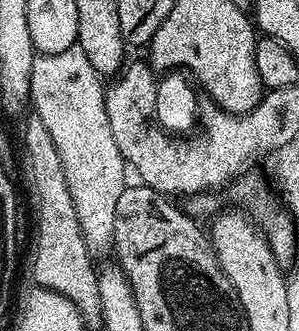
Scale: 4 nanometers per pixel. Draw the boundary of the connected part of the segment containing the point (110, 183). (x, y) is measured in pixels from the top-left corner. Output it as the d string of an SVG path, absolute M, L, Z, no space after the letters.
M79 45L69 47L65 52L39 54L31 65L31 96L33 112L49 128L53 144L61 156L61 168L65 168L65 184L69 184L69 196L73 196L73 208L77 208L77 220L81 220L81 232L92 252L99 252L112 245L111 237L117 216L117 200L129 184L128 167L121 152L113 141L113 131L109 129L109 116L105 112L105 82L89 64L89 56Z

